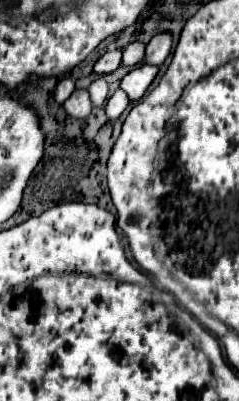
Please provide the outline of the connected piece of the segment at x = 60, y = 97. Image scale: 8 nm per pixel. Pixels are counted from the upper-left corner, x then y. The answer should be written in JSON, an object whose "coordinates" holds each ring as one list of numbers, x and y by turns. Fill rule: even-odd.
{"coordinates":[[61,78,59,84,57,84,57,88,55,88,55,100,59,104,63,104,71,96,73,90,75,90,75,82,71,78]]}

